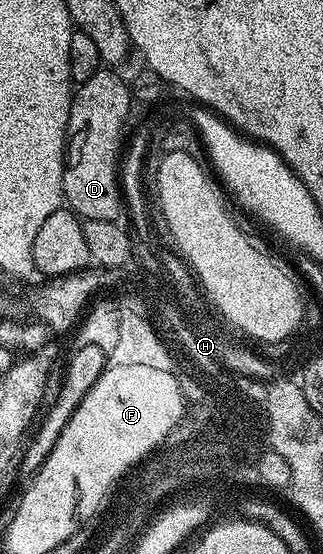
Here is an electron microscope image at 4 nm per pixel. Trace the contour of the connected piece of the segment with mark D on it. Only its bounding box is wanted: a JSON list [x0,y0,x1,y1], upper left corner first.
[64,70,132,220]

